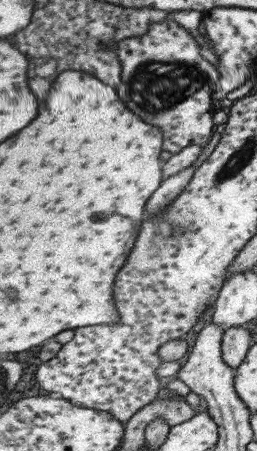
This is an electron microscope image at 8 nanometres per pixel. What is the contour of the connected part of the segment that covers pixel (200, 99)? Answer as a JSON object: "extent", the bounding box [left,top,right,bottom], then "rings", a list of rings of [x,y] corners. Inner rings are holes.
{"extent":[116,20,219,154],"rings":[[[168,20],[152,23],[142,36],[125,38],[118,42],[117,55],[120,59],[122,82],[116,88],[118,96],[126,102],[128,110],[140,116],[144,122],[162,128],[164,132],[164,150],[176,154],[187,146],[205,146],[217,131],[214,126],[214,94],[213,86],[219,79],[218,69],[206,61],[200,53],[199,41],[186,28]]]}

